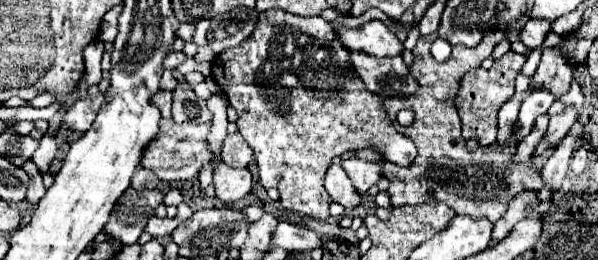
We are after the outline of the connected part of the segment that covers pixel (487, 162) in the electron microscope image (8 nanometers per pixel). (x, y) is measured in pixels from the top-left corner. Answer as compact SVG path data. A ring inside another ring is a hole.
M504 30L488 32L486 38L474 46L454 46L452 54L444 62L436 62L430 54L430 46L436 40L436 34L420 36L416 48L414 48L414 66L411 75L419 84L418 91L411 96L394 96L392 100L384 102L386 114L396 116L398 110L410 108L416 112L416 122L410 128L394 124L396 130L410 136L412 142L420 148L418 162L414 162L408 168L394 166L392 162L386 162L386 178L390 180L390 198L394 206L400 204L422 204L428 200L446 202L456 214L460 216L474 216L474 218L488 218L490 222L496 222L508 208L508 202L516 198L524 190L542 190L542 178L540 172L532 168L532 160L516 164L512 156L516 154L516 130L518 122L512 126L512 134L504 144L492 144L488 148L478 148L476 152L468 152L466 140L462 138L462 122L454 106L454 98L458 94L460 82L468 70L474 66L480 66L482 60L486 60L494 46L502 40L506 40Z

